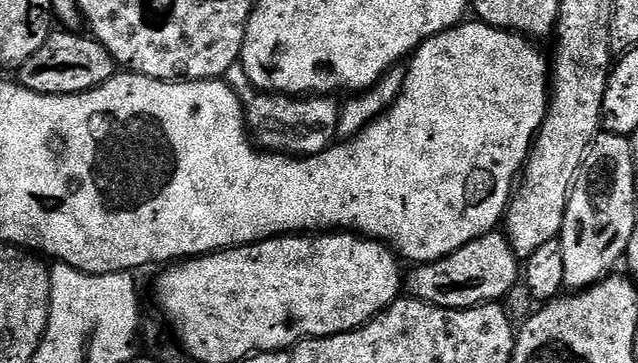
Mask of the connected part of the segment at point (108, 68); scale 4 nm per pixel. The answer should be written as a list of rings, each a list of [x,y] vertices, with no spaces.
[[[74,30],[51,31],[48,42],[44,42],[44,46],[40,46],[40,50],[36,50],[36,54],[32,54],[32,58],[28,58],[28,62],[16,70],[17,83],[36,94],[71,96],[98,88],[111,80],[116,75],[112,54],[108,54],[100,41],[86,34],[78,34]]]

